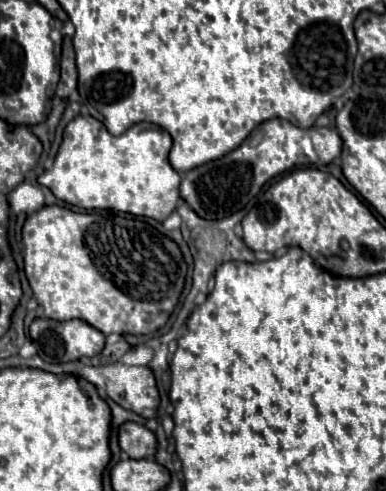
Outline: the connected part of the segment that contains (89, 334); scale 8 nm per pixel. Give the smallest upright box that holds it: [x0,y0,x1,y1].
[29,317,105,363]

